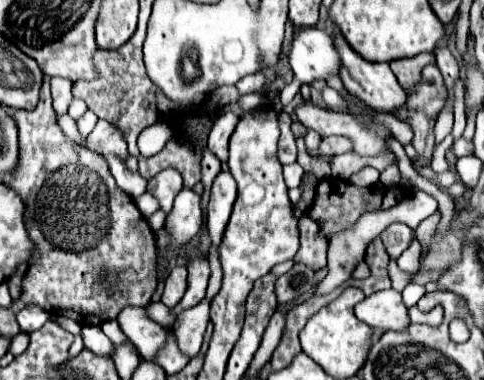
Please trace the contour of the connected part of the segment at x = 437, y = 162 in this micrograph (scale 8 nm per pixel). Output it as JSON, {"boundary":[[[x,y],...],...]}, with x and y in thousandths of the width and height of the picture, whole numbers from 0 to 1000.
{"boundary":[[[926,353],[921,363],[917,363],[917,374],[909,374],[899,384],[895,416],[890,426],[890,442],[901,455],[915,455],[926,447],[926,432],[921,429],[919,405],[934,384],[934,374],[938,374],[938,363],[934,363],[934,353]]]}

